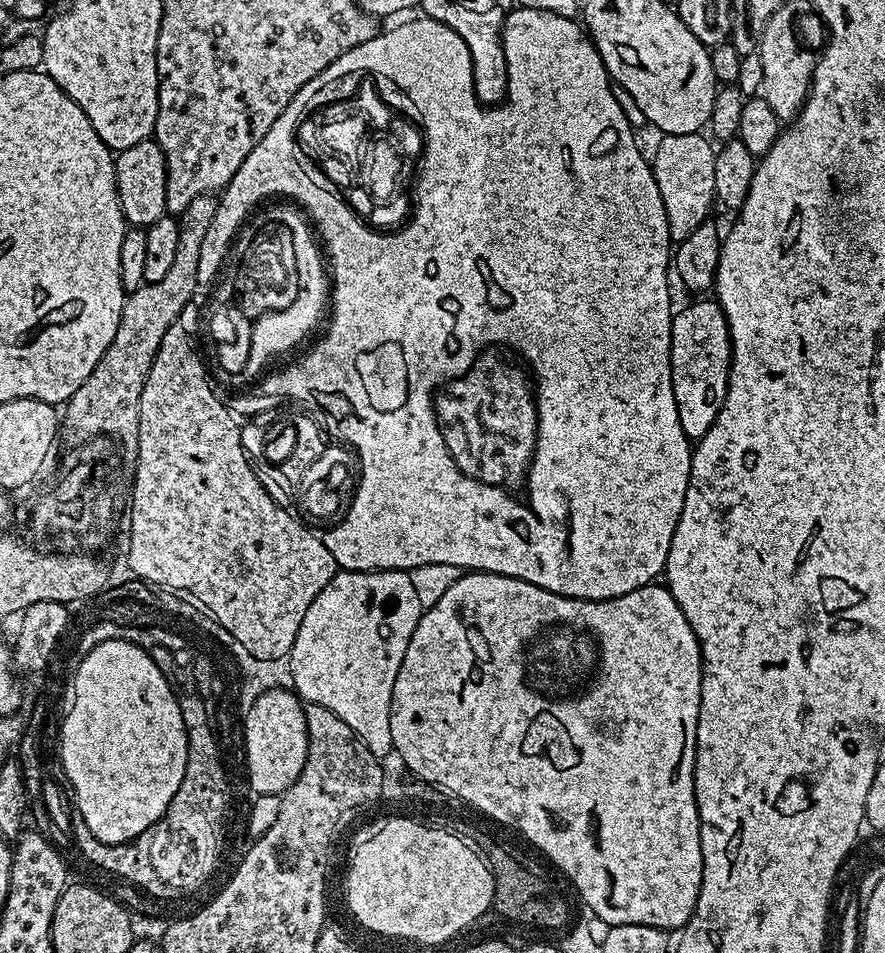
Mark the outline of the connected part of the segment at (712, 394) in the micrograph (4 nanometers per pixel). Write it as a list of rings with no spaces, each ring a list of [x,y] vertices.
[[[696,298],[693,304],[672,317],[670,366],[674,402],[678,406],[678,422],[689,440],[695,442],[714,426],[718,410],[722,410],[728,393],[728,371],[732,365],[732,339],[722,306],[714,298]]]

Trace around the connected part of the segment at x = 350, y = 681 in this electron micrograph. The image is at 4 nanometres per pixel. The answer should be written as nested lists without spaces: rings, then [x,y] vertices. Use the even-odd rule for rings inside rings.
[[[377,570],[374,572],[337,571],[328,583],[310,602],[302,626],[298,626],[298,638],[288,651],[286,665],[292,671],[292,684],[301,701],[326,706],[334,710],[354,734],[378,758],[392,756],[394,749],[390,738],[390,702],[394,694],[394,678],[406,658],[406,646],[418,626],[422,609],[418,602],[409,573],[404,570]]]

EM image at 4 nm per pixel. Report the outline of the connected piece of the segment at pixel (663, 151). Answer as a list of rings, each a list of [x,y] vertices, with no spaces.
[[[700,132],[661,135],[660,141],[656,144],[656,153],[651,153],[650,156],[654,182],[658,182],[662,206],[666,206],[666,222],[670,226],[673,241],[676,242],[698,230],[698,226],[709,219],[711,212],[708,211],[714,207],[716,200],[714,160],[717,149],[713,141],[705,136]]]

